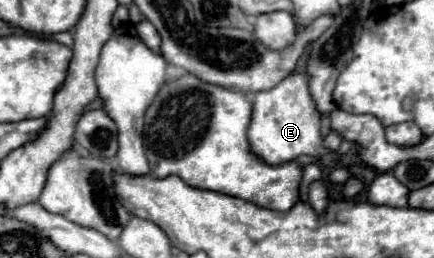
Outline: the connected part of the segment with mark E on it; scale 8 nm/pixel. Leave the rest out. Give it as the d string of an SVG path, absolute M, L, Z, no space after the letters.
M291 73L283 83L269 91L259 91L253 99L253 117L249 125L249 143L257 157L269 165L279 165L299 155L319 155L321 163L333 165L337 157L333 151L321 147L321 115L309 93L309 75Z

